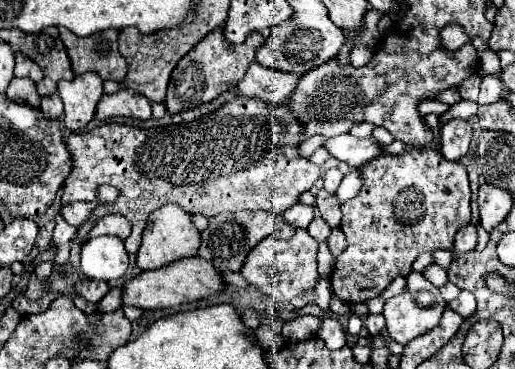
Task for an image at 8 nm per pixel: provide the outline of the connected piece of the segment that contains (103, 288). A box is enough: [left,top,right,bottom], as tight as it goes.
[75,279,109,303]

